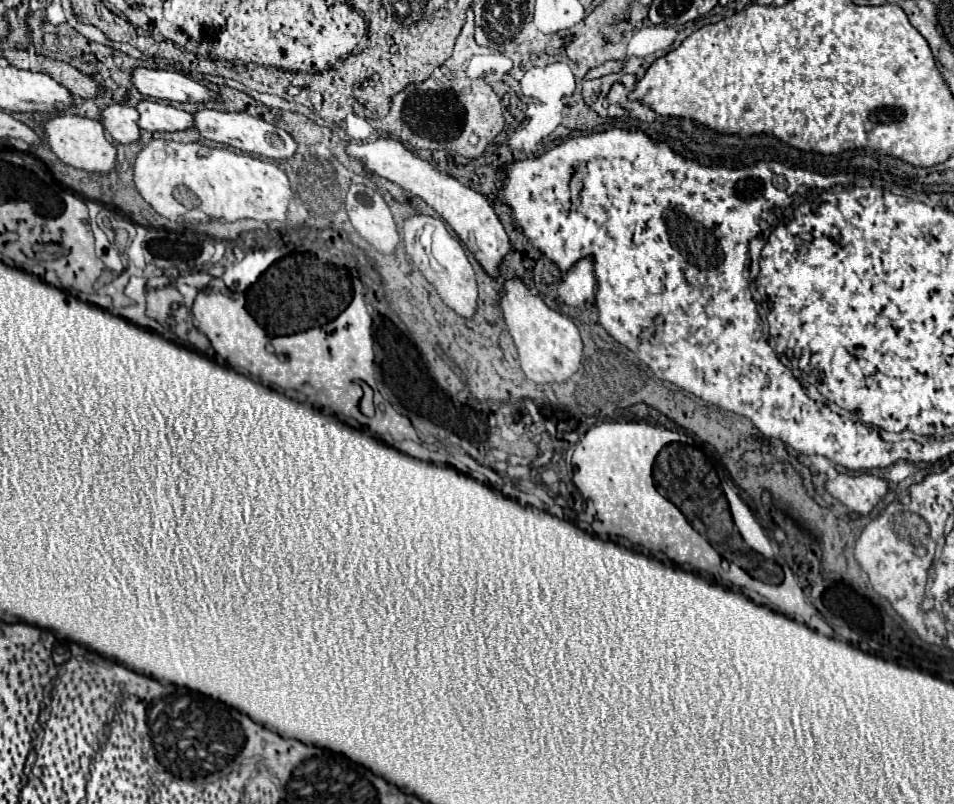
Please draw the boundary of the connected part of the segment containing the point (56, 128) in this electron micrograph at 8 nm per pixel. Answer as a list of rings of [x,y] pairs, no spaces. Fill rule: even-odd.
[[[79,115],[53,117],[45,123],[45,139],[51,151],[71,167],[93,171],[93,173],[107,173],[117,165],[117,147],[107,139],[107,133],[101,121],[93,121]]]

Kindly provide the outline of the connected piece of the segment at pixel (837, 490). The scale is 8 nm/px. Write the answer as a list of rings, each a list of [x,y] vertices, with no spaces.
[[[839,473],[835,479],[829,479],[825,483],[825,491],[831,497],[839,499],[843,505],[847,505],[851,511],[865,515],[885,495],[887,483],[881,477],[875,477],[869,473],[863,473],[863,475]]]

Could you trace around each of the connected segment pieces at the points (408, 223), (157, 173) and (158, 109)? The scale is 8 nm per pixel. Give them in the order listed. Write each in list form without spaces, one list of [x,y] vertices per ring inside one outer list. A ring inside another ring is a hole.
[[[413,215],[405,219],[403,225],[403,239],[407,253],[411,255],[415,267],[423,273],[423,277],[437,289],[441,301],[453,309],[457,315],[471,319],[477,311],[477,283],[475,271],[465,255],[465,249],[457,239],[453,239],[439,217],[427,215]]]
[[[155,139],[147,147],[141,149],[135,161],[135,185],[143,199],[163,217],[171,221],[239,221],[239,219],[261,219],[261,221],[285,221],[287,219],[287,205],[293,197],[287,175],[271,161],[259,159],[253,155],[237,153],[231,149],[211,149],[199,143],[175,143],[165,139]],[[183,185],[191,197],[195,199],[193,207],[187,207],[183,201],[175,197],[175,189]]]
[[[141,101],[137,105],[139,111],[139,127],[145,131],[185,131],[193,129],[195,121],[193,115],[181,109],[171,107],[169,103],[159,103],[159,101]]]

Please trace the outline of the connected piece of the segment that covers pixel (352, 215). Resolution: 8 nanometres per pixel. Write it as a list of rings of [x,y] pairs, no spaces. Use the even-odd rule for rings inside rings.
[[[351,185],[345,207],[353,227],[379,253],[393,255],[399,243],[399,233],[385,199],[371,187]]]

